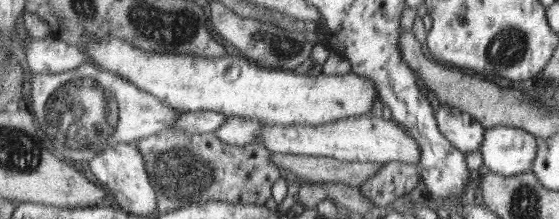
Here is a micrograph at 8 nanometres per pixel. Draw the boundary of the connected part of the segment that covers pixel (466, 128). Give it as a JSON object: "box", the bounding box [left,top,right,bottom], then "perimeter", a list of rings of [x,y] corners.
{"box":[435,106,486,153],"perimeter":[[[435,106],[435,117],[442,135],[464,153],[480,150],[486,129],[470,113],[450,106]]]}

